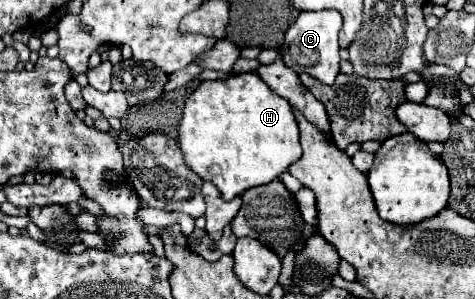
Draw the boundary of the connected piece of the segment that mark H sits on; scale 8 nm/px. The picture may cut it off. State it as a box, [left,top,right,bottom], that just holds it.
[179,74,301,200]

